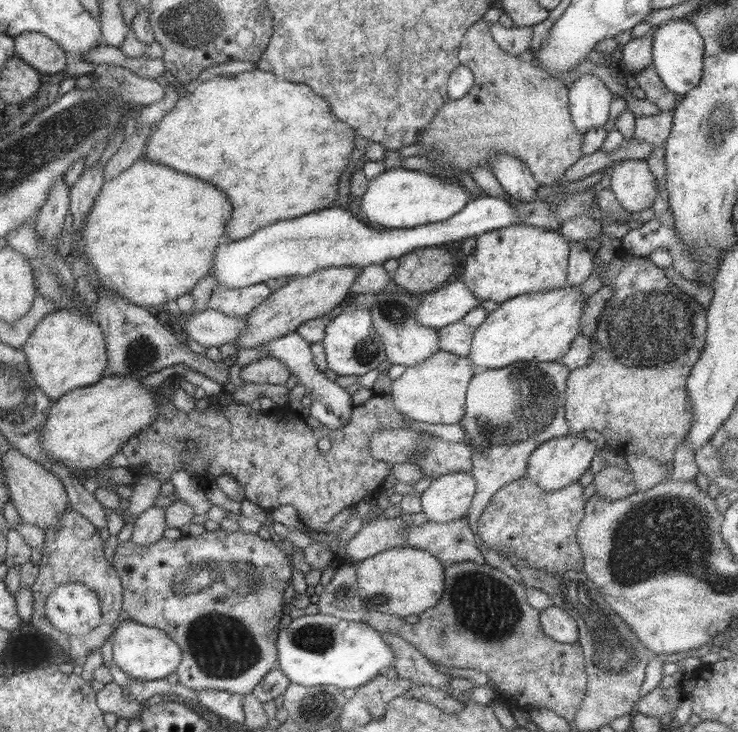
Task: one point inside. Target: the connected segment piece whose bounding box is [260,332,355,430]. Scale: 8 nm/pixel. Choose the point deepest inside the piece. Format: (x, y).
(332, 405)

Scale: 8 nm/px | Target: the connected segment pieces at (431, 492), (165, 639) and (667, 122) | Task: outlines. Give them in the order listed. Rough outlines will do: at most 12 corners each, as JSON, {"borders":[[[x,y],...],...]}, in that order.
{"borders":[[[472,473],[444,474],[420,494],[439,523],[466,517]],[[121,621],[113,660],[131,679],[176,672],[180,645],[165,631]],[[673,113],[635,118],[633,138],[662,147]]]}

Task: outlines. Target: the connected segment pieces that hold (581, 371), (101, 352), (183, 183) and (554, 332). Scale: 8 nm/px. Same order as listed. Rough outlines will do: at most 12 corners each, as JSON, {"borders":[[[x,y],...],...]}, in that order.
{"borders":[[[650,259],[608,263],[571,432],[674,466],[707,314]],[[58,309],[26,341],[52,402],[107,375],[92,315]],[[138,159],[76,254],[156,310],[209,274],[232,204]],[[580,287],[500,303],[476,329],[478,372],[560,361],[581,334]]]}

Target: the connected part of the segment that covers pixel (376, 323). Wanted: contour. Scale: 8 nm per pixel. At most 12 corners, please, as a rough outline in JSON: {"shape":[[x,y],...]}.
{"shape":[[378,293],[370,306],[387,361],[415,366],[440,351],[421,296]]}

